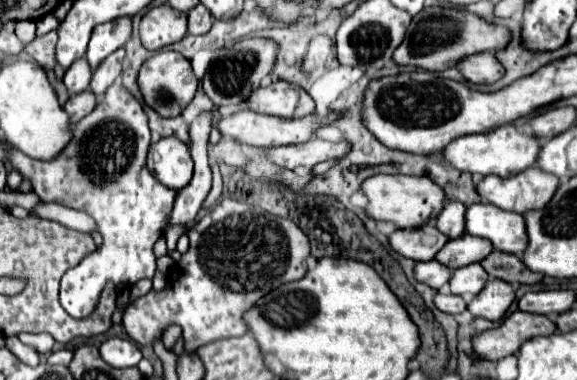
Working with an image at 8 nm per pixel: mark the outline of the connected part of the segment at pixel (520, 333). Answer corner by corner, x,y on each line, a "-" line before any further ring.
514,311
500,327
484,331
472,339
474,351
482,359
498,361
508,355
516,355
522,343
538,335
552,335
556,325
546,315
532,315
524,311

